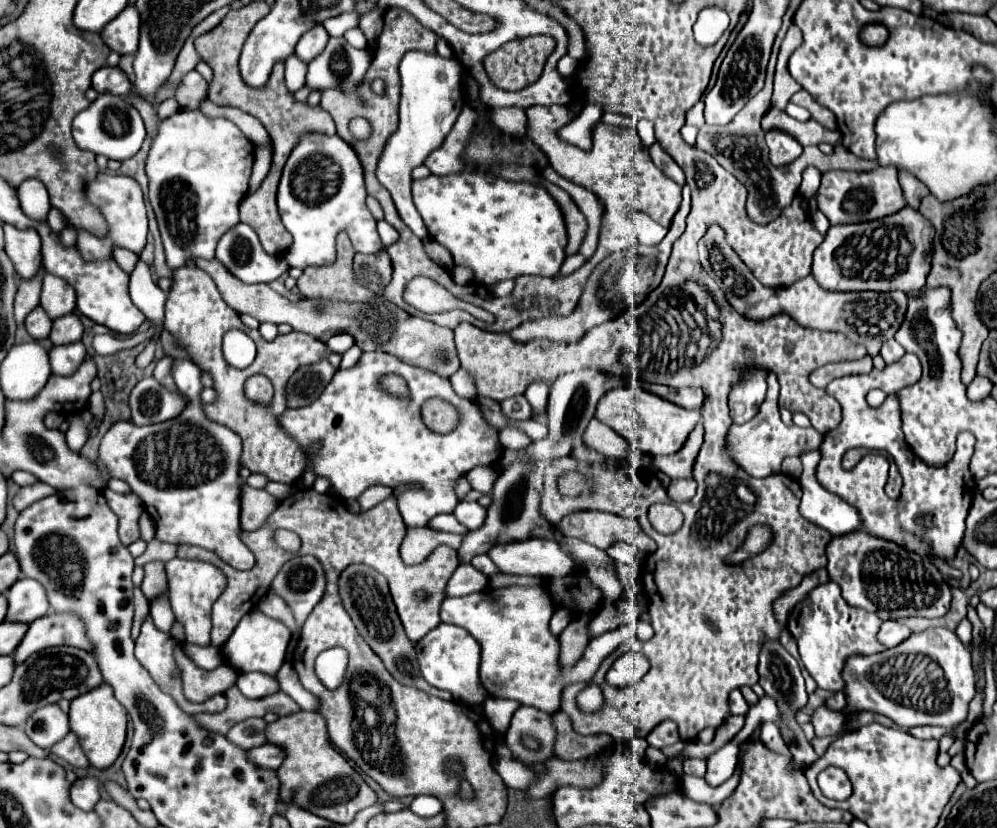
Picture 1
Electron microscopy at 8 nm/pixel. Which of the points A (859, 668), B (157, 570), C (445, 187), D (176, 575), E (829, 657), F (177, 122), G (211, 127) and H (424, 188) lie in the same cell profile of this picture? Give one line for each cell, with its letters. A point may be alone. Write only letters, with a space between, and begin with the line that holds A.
A
B
C H
D
E
F G

